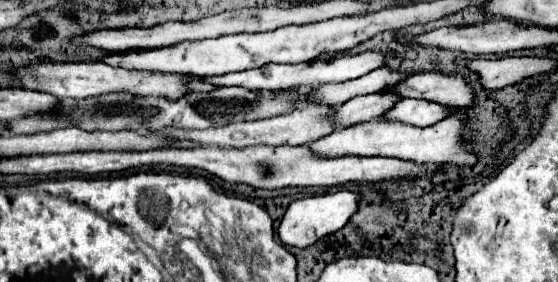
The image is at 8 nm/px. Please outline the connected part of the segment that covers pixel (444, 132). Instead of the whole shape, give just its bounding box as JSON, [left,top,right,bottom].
[310,111,478,165]

